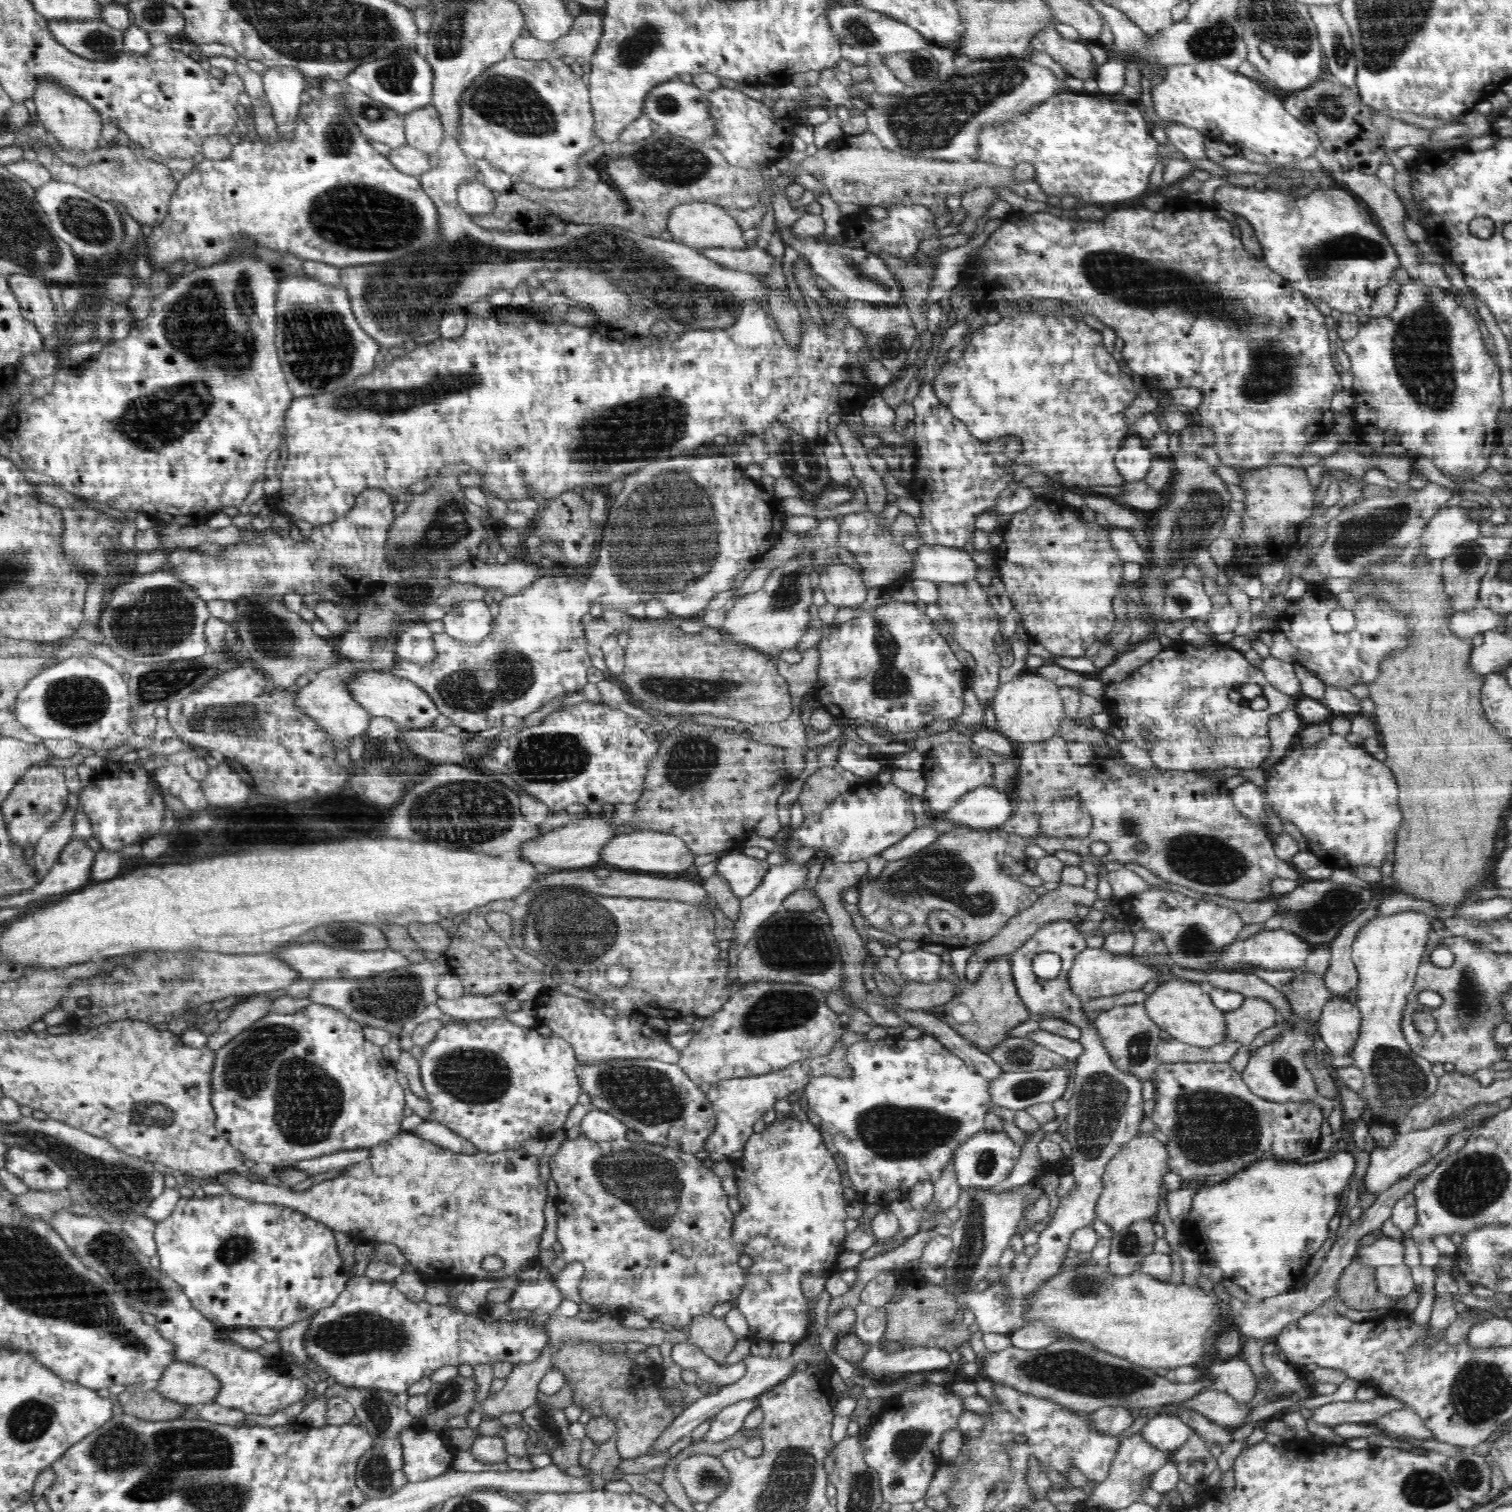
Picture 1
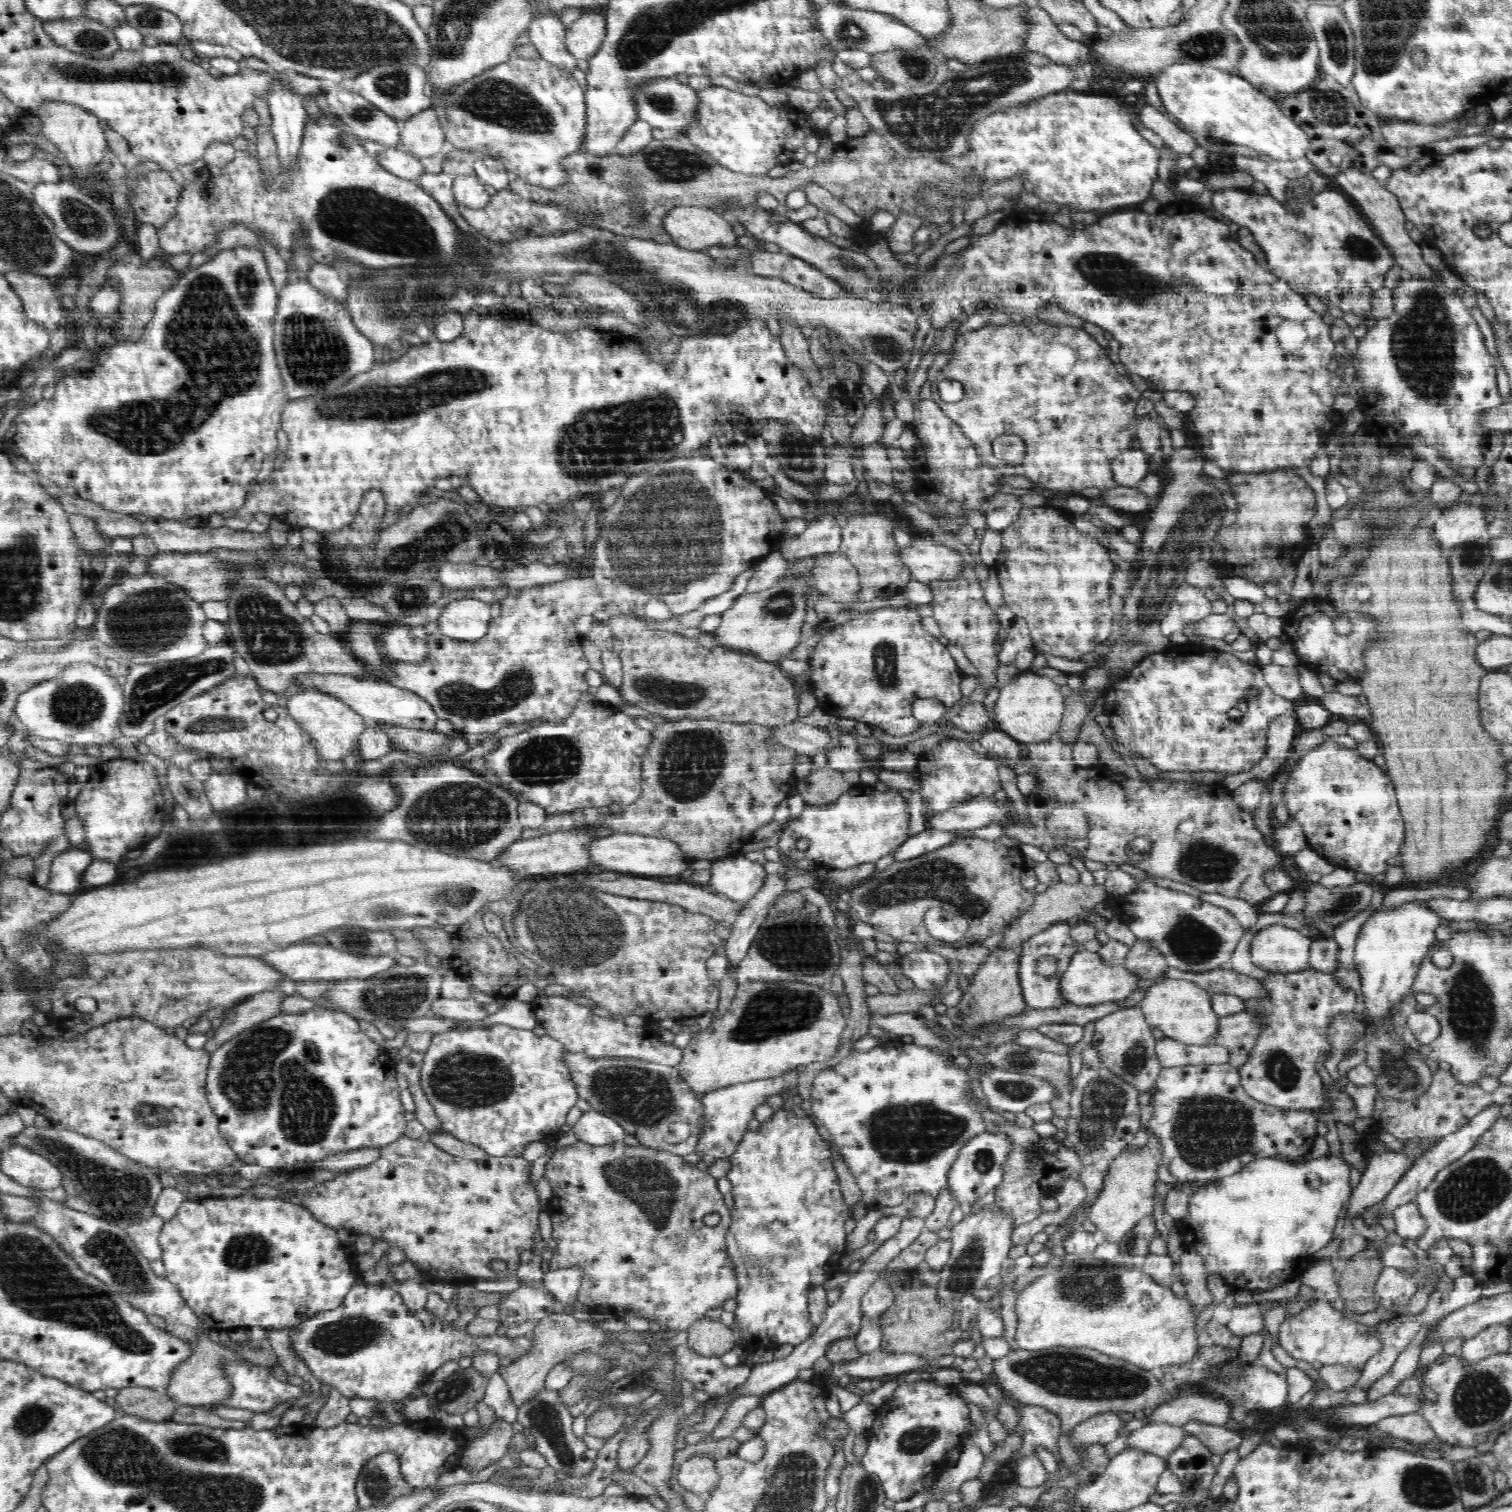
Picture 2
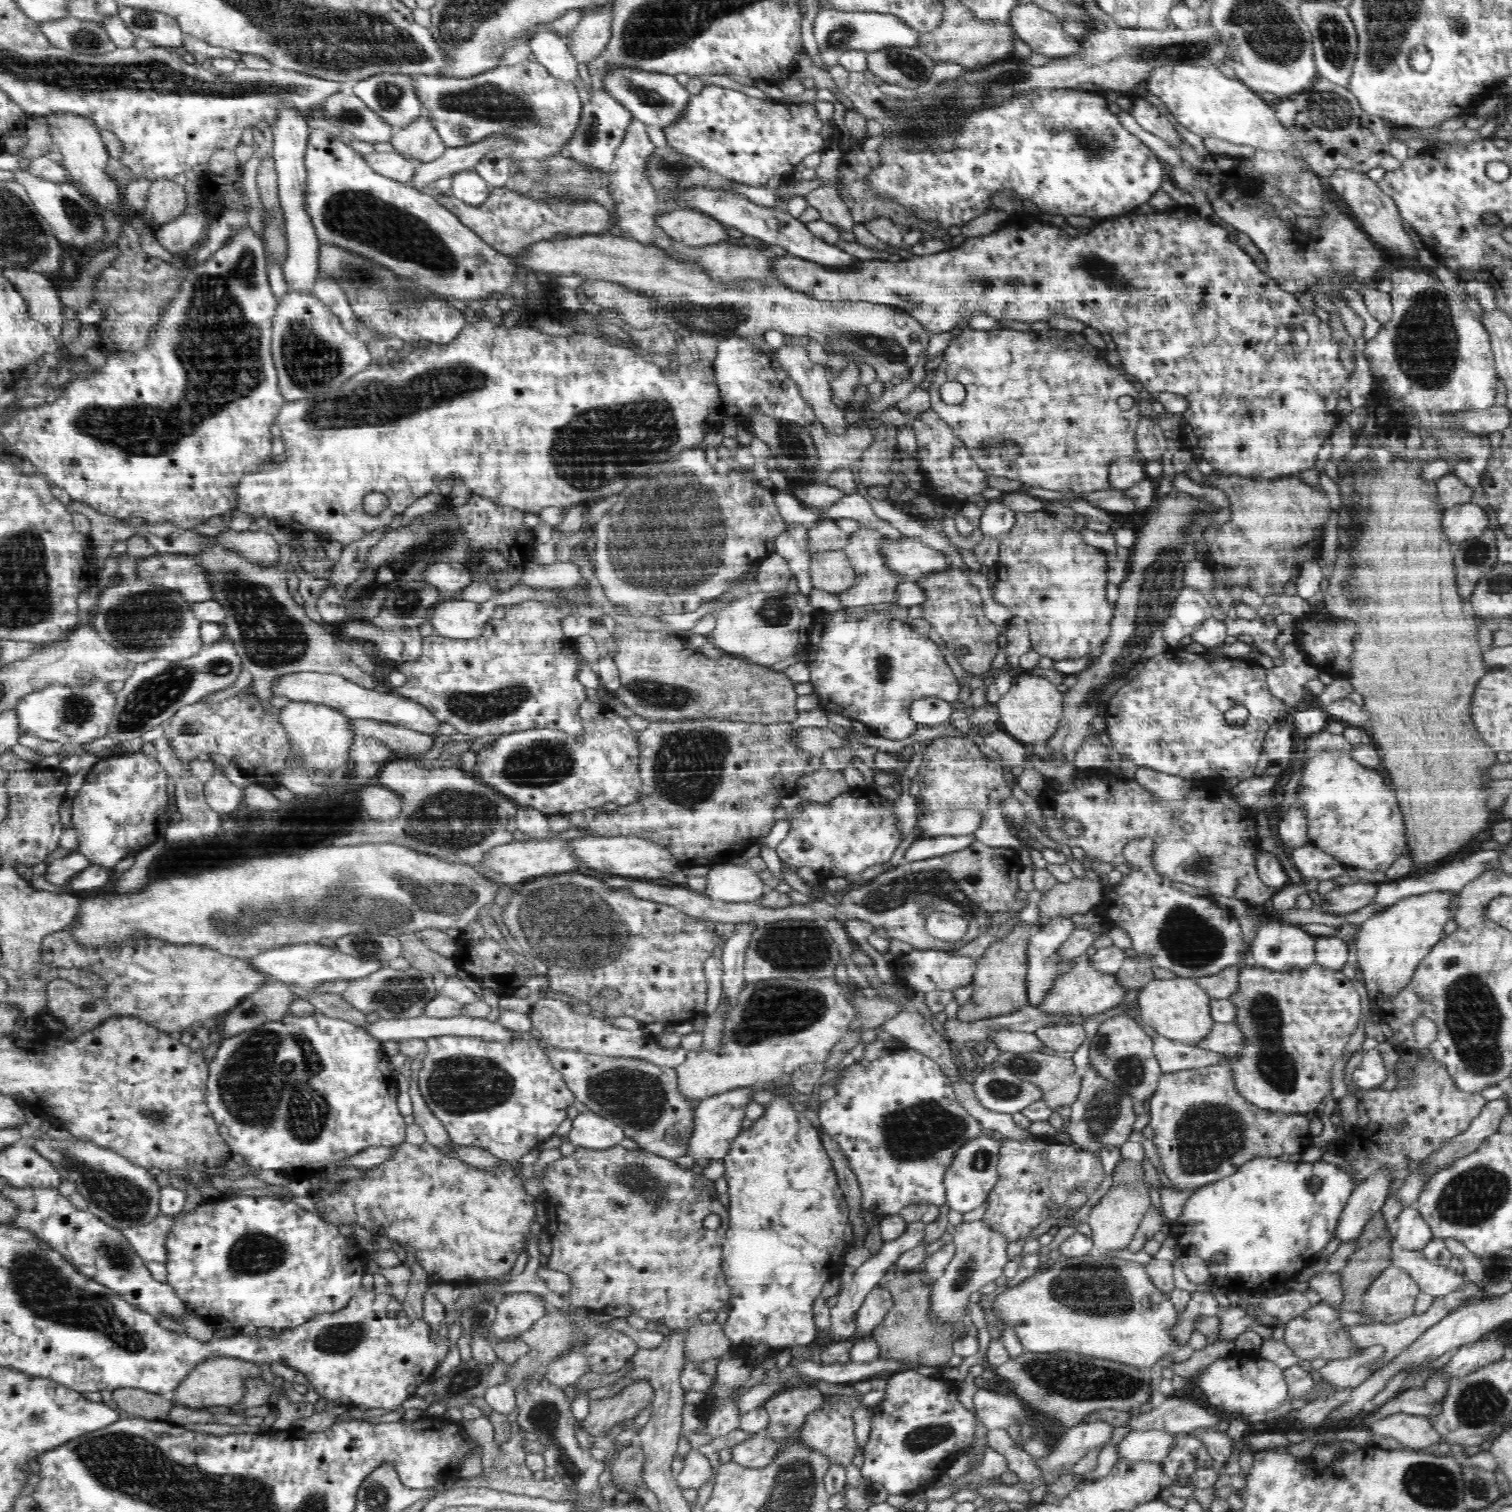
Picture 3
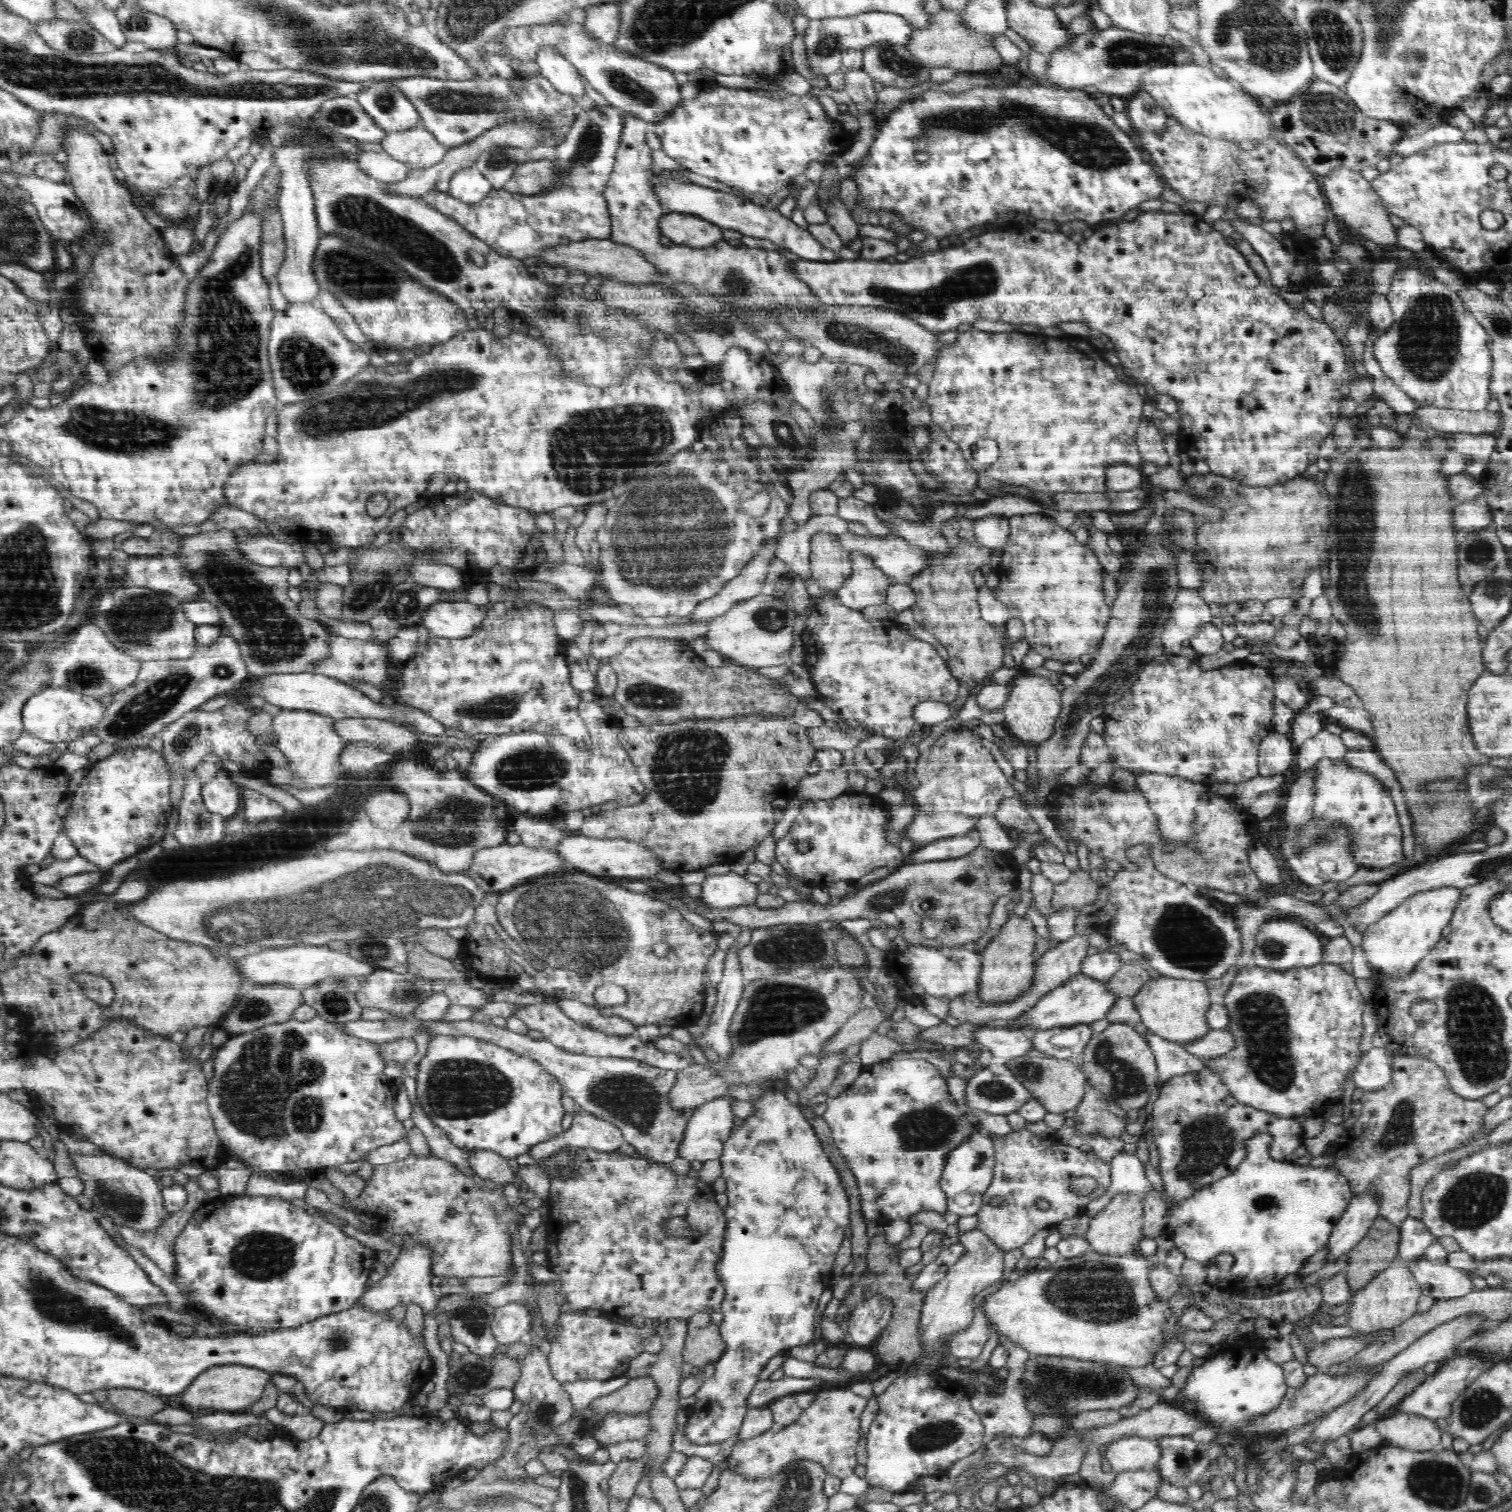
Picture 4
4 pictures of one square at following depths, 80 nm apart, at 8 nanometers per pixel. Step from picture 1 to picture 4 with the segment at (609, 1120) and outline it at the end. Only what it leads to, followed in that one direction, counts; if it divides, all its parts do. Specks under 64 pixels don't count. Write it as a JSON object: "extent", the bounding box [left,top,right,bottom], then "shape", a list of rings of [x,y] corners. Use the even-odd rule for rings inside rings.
{"extent":[527,1110,624,1160],"shape":[[[582,1110],[574,1114],[572,1126],[566,1132],[532,1146],[527,1153],[538,1160],[553,1155],[562,1147],[594,1148],[597,1151],[614,1152],[624,1141],[622,1132],[616,1126]]]}

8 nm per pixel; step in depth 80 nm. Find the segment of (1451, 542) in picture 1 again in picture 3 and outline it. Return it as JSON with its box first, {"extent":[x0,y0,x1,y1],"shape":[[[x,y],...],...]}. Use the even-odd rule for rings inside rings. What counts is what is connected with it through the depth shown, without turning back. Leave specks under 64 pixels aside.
{"extent":[1442,503,1489,542],"shape":[[[1474,503],[1454,506],[1444,512],[1442,526],[1450,538],[1450,542],[1478,538],[1489,527],[1489,519],[1483,508]]]}

